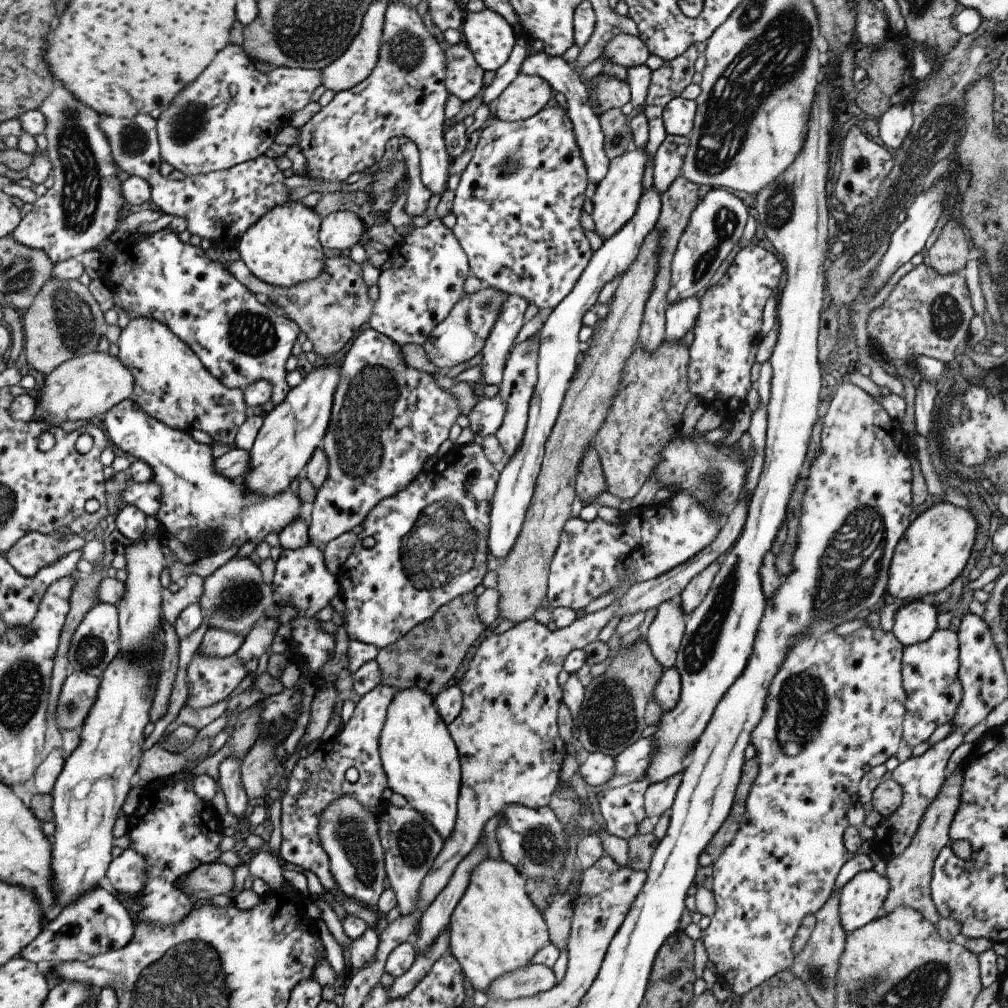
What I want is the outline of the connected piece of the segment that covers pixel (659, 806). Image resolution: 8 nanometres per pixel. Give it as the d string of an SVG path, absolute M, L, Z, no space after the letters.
M677 772L670 779L647 787L643 798L643 806L647 818L659 818L661 814L667 813L671 808L675 793L681 782L681 774L683 772Z

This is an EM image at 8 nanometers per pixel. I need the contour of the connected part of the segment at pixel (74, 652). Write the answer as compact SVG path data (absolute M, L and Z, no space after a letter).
M96 602L79 621L71 635L67 660L69 671L84 672L99 678L119 650L118 614L116 605Z

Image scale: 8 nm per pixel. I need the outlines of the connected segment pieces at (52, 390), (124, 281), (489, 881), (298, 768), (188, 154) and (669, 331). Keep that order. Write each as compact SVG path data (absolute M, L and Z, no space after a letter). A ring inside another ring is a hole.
M108 353L85 354L59 364L44 375L41 389L35 399L35 418L49 426L59 426L66 421L90 420L127 399L133 388L131 372Z
M169 228L139 236L136 233L116 244L113 253L101 257L97 274L112 290L115 308L123 310L129 320L155 319L165 324L225 388L243 390L253 382L265 380L271 384L270 405L281 404L290 389L285 382L284 364L300 332L298 326L259 304L255 295L235 280L223 264L206 257L200 242L183 242L177 234Z
M489 857L483 858L483 862L471 868L467 888L450 914L446 928L448 954L453 955L465 979L479 992L485 992L489 984L505 972L527 967L531 958L535 956L535 952L549 943L547 925L543 922L542 914L537 912L534 904L531 904L531 900L523 889L523 884L524 881L519 876L519 872L503 858L496 860Z
M381 684L372 688L367 694L361 696L361 698L354 703L353 712L347 720L344 727L337 732L337 734L331 739L330 742L320 742L318 748L315 749L311 755L298 758L291 774L287 776L285 780L285 793L281 798L281 808L279 817L279 832L280 845L278 846L278 854L282 863L285 866L293 867L295 869L304 871L308 870L317 877L319 884L322 888L328 892L335 888L335 880L329 872L329 862L327 862L327 854L323 852L323 848L319 846L319 836L317 836L317 824L319 824L319 818L321 818L321 812L323 808L333 800L341 798L341 796L351 796L359 802L359 806L369 812L373 818L379 819L379 816L385 812L387 801L381 798L381 792L386 787L385 773L381 766L381 759L377 750L378 738L383 726L383 720L385 720L385 710L395 692L397 690L392 686L383 686ZM353 767L358 772L358 778L355 782L351 783L345 779L345 772L348 768Z
M227 44L213 56L213 60L206 63L206 67L199 73L199 76L197 76L192 83L186 85L184 89L181 89L167 105L167 108L163 109L163 112L158 113L156 117L156 134L157 142L159 144L160 162L169 164L171 168L179 170L181 174L184 174L186 178L188 178L193 177L194 175L204 175L208 172L222 171L223 169L231 168L236 164L253 160L257 158L257 156L264 155L265 150L269 148L269 144L273 144L275 134L277 134L277 132L284 126L290 124L293 114L298 110L301 110L301 108L309 102L309 98L317 86L321 86L321 72L318 70L279 67L274 68L269 74L262 74L255 69L254 65L247 56L245 56L245 53L240 46Z
M689 296L666 306L664 312L665 340L682 340L685 332L689 332L695 324L700 300L698 296Z

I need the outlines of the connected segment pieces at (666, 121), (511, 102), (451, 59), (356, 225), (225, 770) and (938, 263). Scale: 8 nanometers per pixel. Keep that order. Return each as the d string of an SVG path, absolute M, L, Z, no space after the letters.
M681 96L669 100L661 113L666 134L687 137L693 126L695 109L694 100Z
M518 74L496 98L495 119L522 121L546 106L551 86L539 76Z
M459 40L457 44L447 47L443 56L445 56L443 86L448 94L453 94L461 102L467 102L473 96L477 96L484 85L481 79L484 70L477 66L467 44Z
M337 211L321 219L317 238L322 246L337 248L347 253L355 244L366 227L356 214L349 211Z
M233 756L223 758L216 770L215 780L221 788L227 809L233 816L242 821L245 808L247 808L248 796L241 786L239 765L240 761Z
M949 219L927 250L922 262L929 264L935 272L943 276L963 270L970 257L972 252L967 250L967 242L959 224Z

